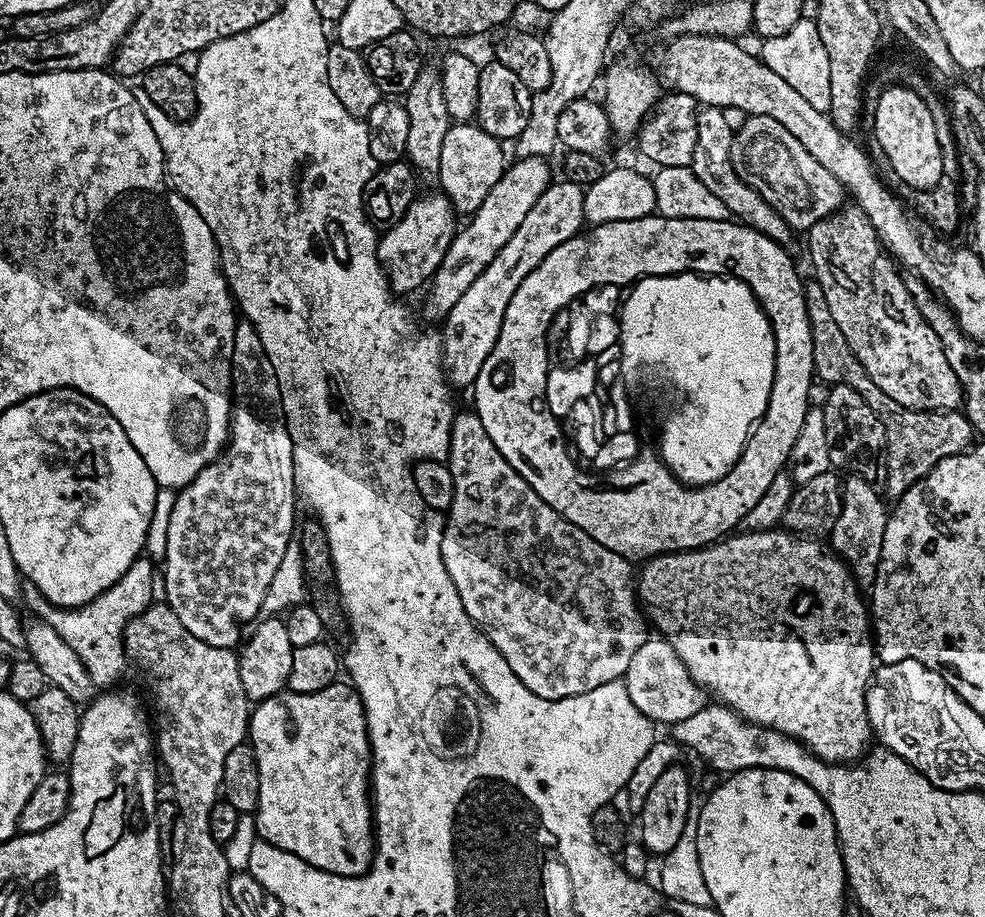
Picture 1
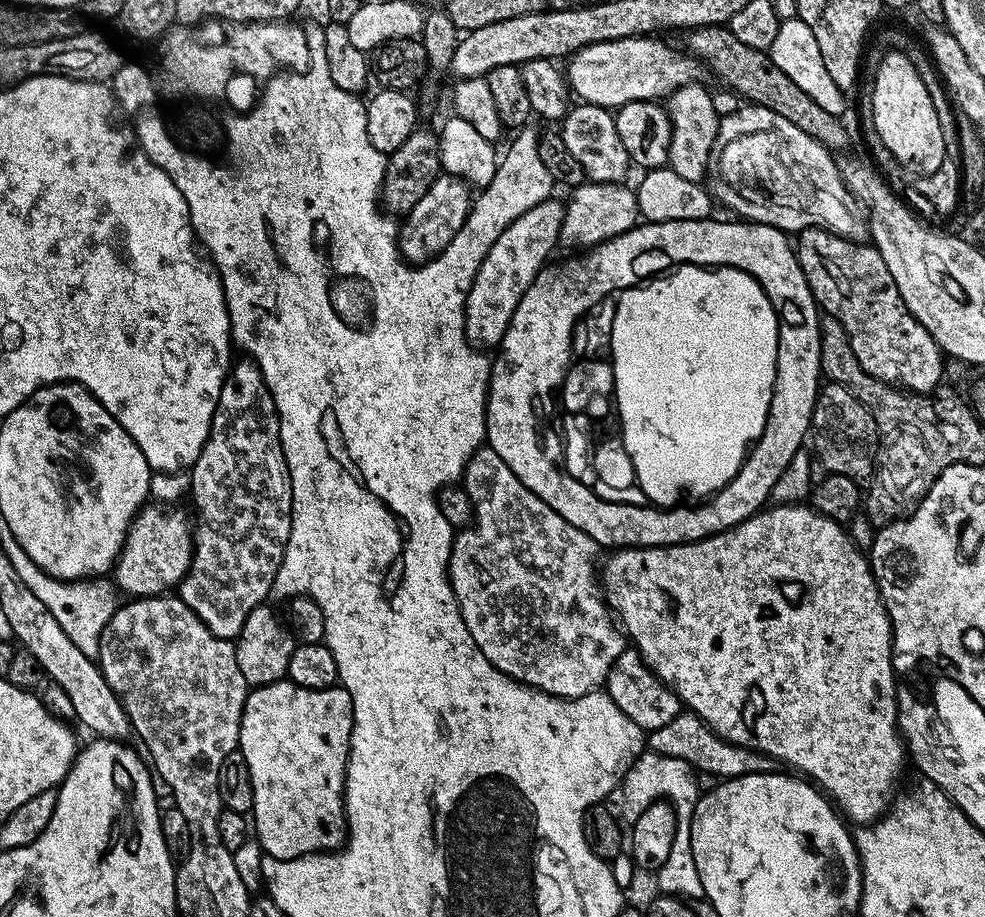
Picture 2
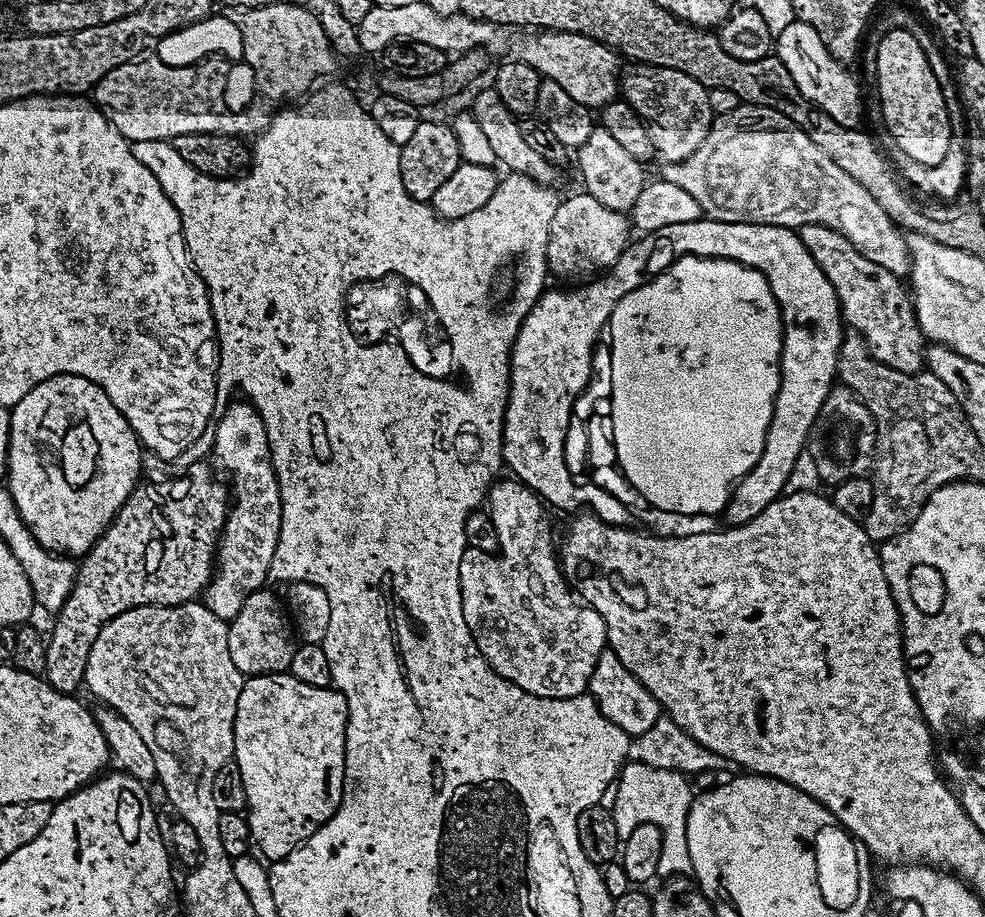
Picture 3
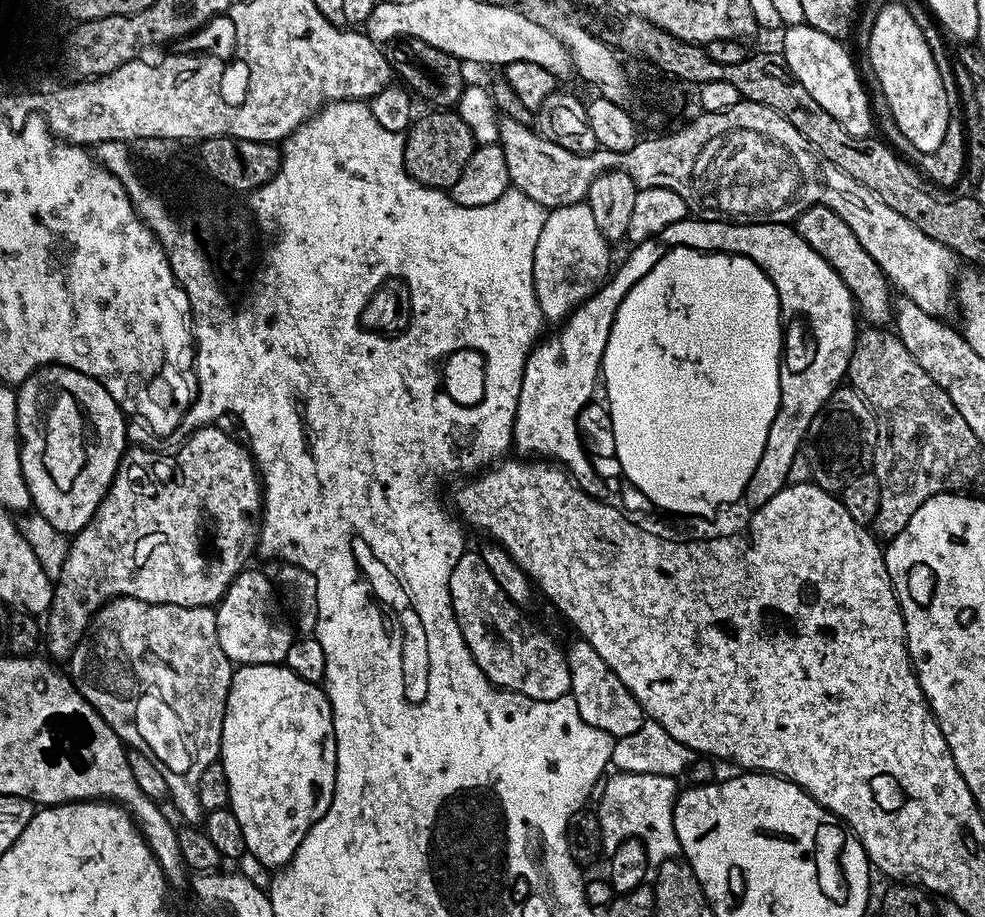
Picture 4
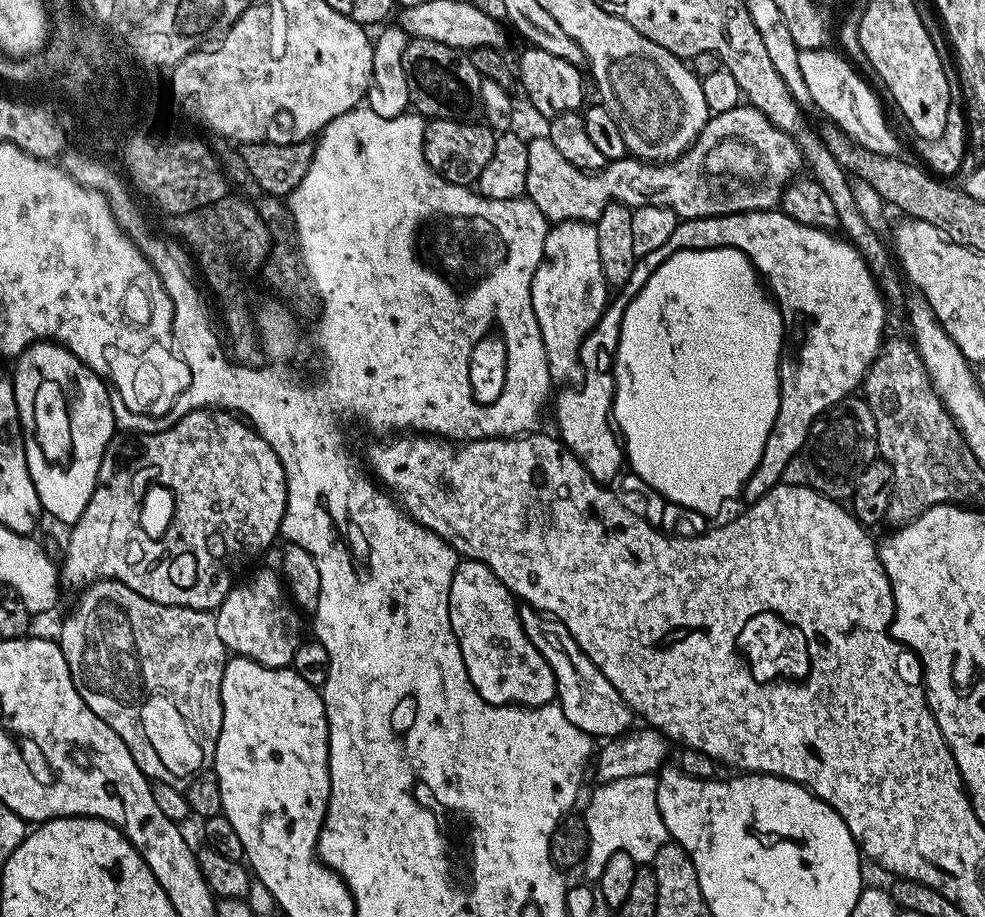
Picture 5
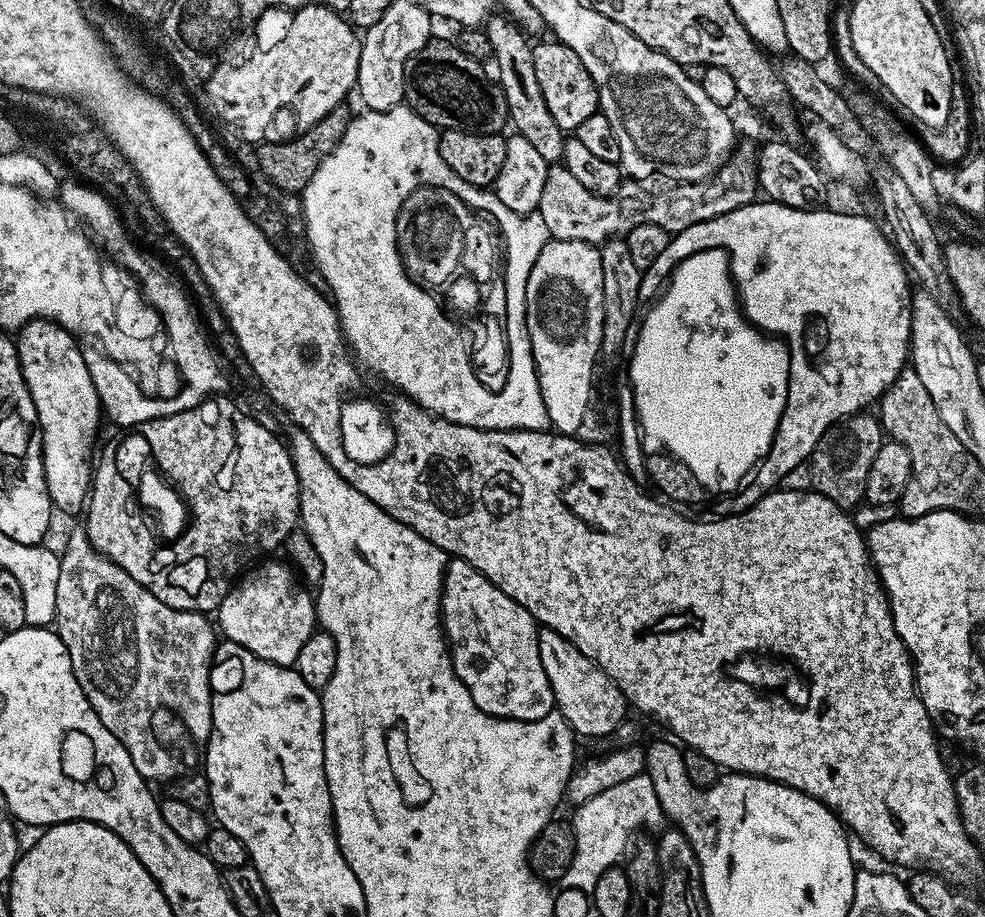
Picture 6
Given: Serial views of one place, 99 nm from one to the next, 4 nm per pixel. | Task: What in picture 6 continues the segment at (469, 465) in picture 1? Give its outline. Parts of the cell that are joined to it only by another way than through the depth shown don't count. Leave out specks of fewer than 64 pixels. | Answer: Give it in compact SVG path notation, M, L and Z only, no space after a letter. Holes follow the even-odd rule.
M452 558L448 561L448 569L444 571L444 590L440 594L440 614L446 643L450 649L450 663L454 666L460 681L466 686L466 690L470 690L470 698L474 698L474 706L478 706L486 714L501 716L507 720L537 720L546 718L546 714L554 711L556 699L552 693L550 678L546 678L546 670L542 670L542 658L538 654L538 625L530 613L522 606L518 606L518 602L514 602L506 594L502 594L502 590L498 590L498 586L494 586L494 582L486 579L481 572L474 570L474 566L470 566L464 560Z

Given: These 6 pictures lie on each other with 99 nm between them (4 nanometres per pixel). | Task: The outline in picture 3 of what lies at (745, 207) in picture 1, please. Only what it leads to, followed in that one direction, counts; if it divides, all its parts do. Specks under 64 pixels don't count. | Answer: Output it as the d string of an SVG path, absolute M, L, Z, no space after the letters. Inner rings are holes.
M632 66L622 76L622 99L644 120L655 155L669 164L680 164L702 144L714 119L709 89L682 70Z

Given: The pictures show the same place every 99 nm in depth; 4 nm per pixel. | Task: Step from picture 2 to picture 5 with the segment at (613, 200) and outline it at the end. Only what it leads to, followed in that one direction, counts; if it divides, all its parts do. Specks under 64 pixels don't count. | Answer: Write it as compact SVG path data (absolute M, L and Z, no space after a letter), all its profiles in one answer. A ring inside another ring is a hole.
M562 220L553 223L546 234L544 253L532 279L532 305L538 330L542 330L542 346L546 346L548 369L553 381L564 382L567 376L577 375L580 347L589 332L596 327L608 307L610 289L602 274L602 258L598 258L598 234L595 223L587 220Z

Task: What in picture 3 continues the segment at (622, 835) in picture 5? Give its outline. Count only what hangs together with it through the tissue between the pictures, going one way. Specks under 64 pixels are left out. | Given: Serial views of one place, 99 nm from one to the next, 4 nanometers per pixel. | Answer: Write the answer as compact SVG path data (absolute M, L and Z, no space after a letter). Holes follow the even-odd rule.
M625 763L614 784L616 797L610 803L614 826L619 830L629 830L643 823L652 823L660 828L662 836L661 857L658 868L676 868L677 873L684 874L691 869L690 854L686 846L686 822L688 811L694 799L694 789L689 777L682 772L662 770L658 766Z

